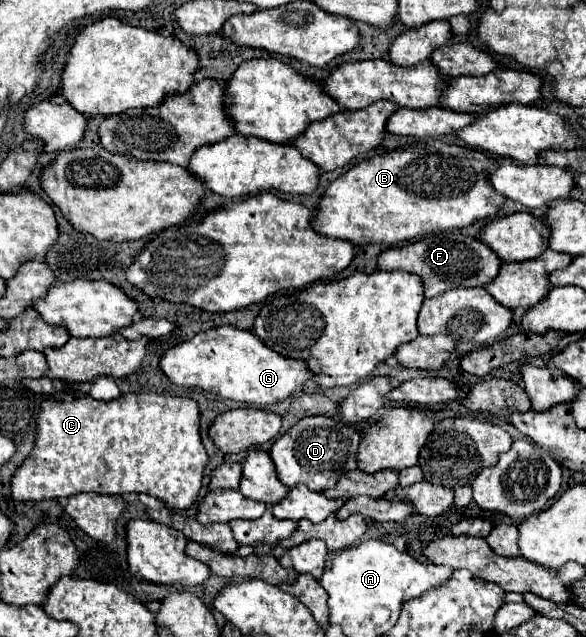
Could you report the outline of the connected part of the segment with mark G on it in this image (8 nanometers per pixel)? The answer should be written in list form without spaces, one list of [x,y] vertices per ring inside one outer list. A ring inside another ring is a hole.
[[[218,326],[196,334],[188,342],[168,348],[160,358],[160,370],[174,384],[202,388],[218,394],[220,398],[244,402],[256,408],[286,400],[296,388],[312,378],[304,362],[282,358],[264,346],[256,334],[238,330],[234,326]]]

